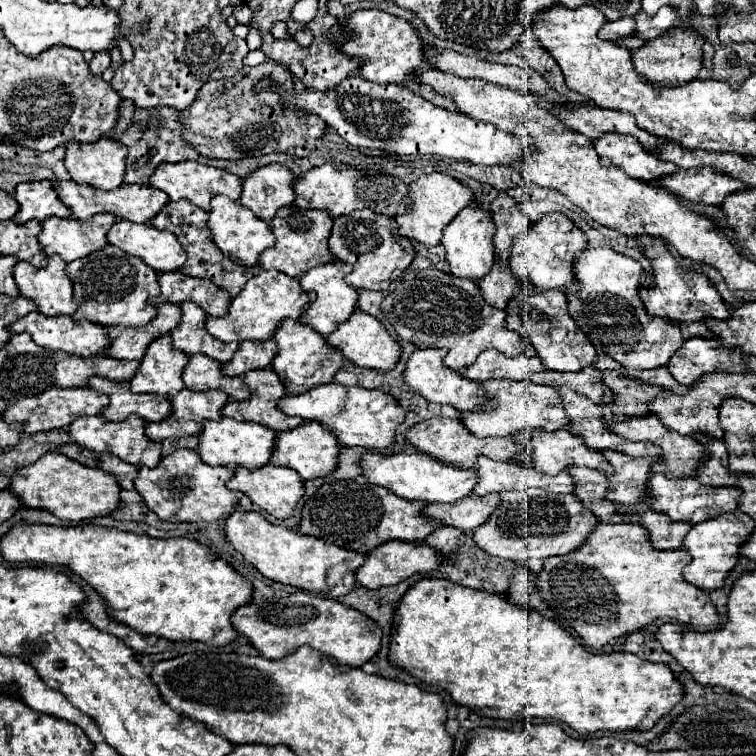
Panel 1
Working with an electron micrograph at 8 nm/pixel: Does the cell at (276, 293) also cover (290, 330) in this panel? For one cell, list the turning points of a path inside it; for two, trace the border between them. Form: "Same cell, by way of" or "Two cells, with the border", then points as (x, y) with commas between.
Two cells, with the border (273, 339), (276, 329), (280, 326), (280, 323), (283, 320), (287, 320), (287, 318), (299, 320)

